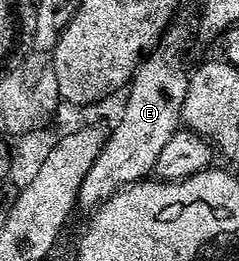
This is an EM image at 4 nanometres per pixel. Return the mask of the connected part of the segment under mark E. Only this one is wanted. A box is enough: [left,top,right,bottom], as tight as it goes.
[77,22,190,210]

